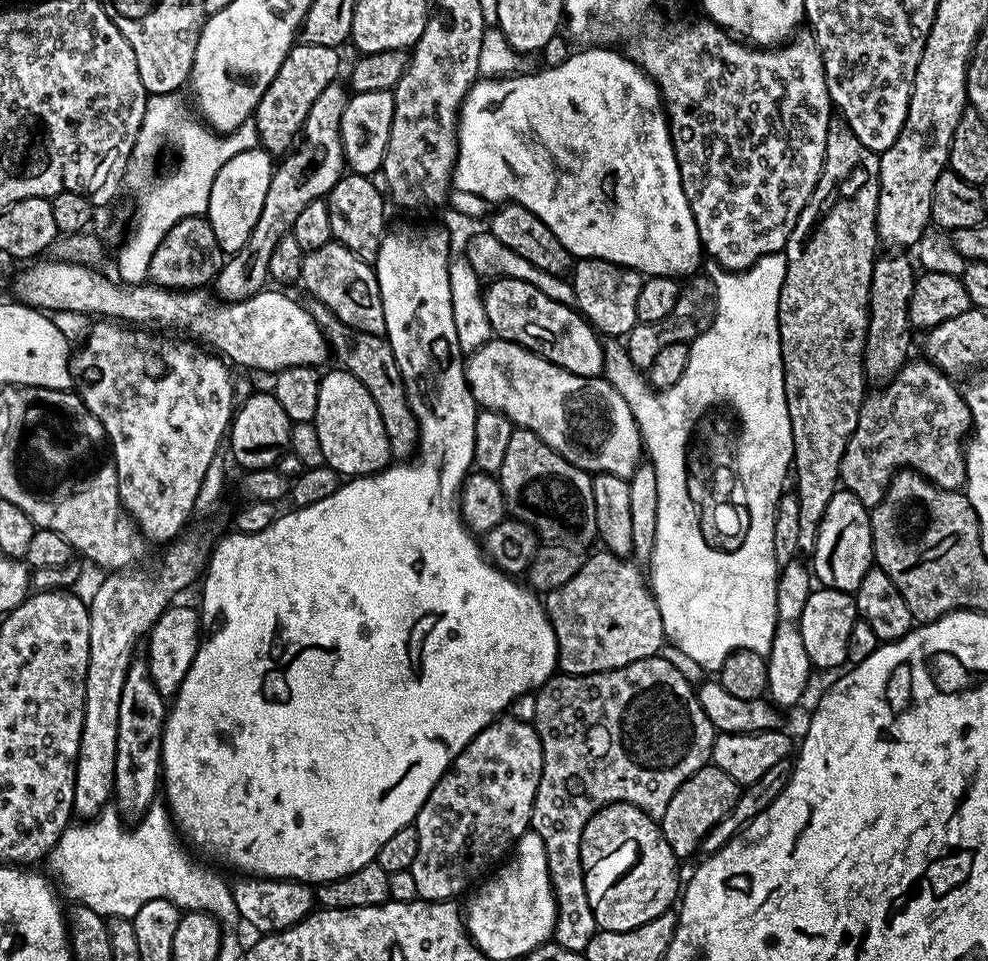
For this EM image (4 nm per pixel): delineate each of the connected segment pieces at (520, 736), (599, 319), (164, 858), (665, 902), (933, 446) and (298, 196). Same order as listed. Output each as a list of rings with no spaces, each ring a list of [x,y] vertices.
[[[505,714],[501,716],[499,720],[483,728],[468,743],[466,750],[462,750],[462,754],[458,754],[458,758],[454,758],[451,766],[444,771],[442,778],[434,786],[434,790],[430,790],[422,810],[416,816],[414,827],[418,834],[418,854],[414,854],[414,862],[410,870],[414,874],[414,883],[418,886],[418,897],[421,900],[451,900],[459,897],[459,892],[466,891],[465,893],[467,893],[485,873],[495,869],[515,849],[516,843],[524,837],[525,832],[529,831],[532,822],[532,811],[534,810],[534,798],[538,794],[538,782],[542,778],[542,742],[538,738],[535,727],[529,721],[527,724],[526,721],[519,720],[518,717],[512,715]]]
[[[605,260],[575,261],[570,272],[577,312],[604,338],[624,338],[638,322],[638,294],[642,291],[645,277],[621,264]]]
[[[153,803],[148,813],[131,826],[126,826],[120,813],[112,806],[103,808],[98,816],[80,823],[84,825],[76,823],[80,822],[69,823],[46,857],[46,865],[48,864],[49,868],[47,871],[61,889],[64,887],[73,896],[73,901],[90,906],[90,910],[105,918],[121,916],[131,920],[138,914],[138,910],[142,910],[142,906],[146,906],[146,902],[165,900],[174,902],[174,906],[178,906],[184,912],[207,912],[225,929],[241,923],[238,906],[234,906],[234,894],[229,881],[224,881],[218,873],[211,872],[210,869],[203,868],[198,861],[192,860],[193,853],[182,843],[172,823],[172,817],[163,803]]]
[[[608,804],[586,822],[580,843],[584,885],[597,929],[625,932],[646,926],[658,914],[677,903],[682,876],[676,873],[678,858],[662,834],[659,823],[638,804]]]
[[[909,359],[904,369],[893,380],[883,385],[876,393],[865,395],[864,405],[858,414],[858,426],[850,434],[846,454],[842,454],[840,482],[843,491],[854,494],[858,502],[868,509],[874,509],[888,489],[888,483],[898,470],[911,470],[924,476],[932,484],[946,490],[960,490],[964,487],[966,466],[964,465],[964,448],[962,441],[969,435],[972,415],[960,390],[956,390],[953,381],[945,376],[935,364],[927,359]]]
[[[333,82],[330,86],[326,86],[326,90],[322,90],[322,94],[318,94],[318,98],[314,98],[314,106],[310,106],[310,112],[306,114],[298,143],[281,159],[285,159],[281,164],[279,161],[273,167],[262,214],[259,215],[249,240],[240,250],[225,259],[220,273],[215,278],[214,292],[221,301],[245,300],[265,291],[270,280],[268,275],[270,254],[278,245],[278,241],[283,235],[291,233],[298,213],[307,204],[327,197],[341,176],[345,175],[346,165],[340,127],[350,92],[343,83],[341,84]]]

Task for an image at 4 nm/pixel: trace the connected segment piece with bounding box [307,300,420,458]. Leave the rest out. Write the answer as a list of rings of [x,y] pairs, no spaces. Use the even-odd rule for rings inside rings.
[[[312,300],[307,305],[308,313],[314,318],[314,322],[324,332],[324,338],[328,341],[331,355],[336,356],[335,363],[345,372],[354,374],[366,390],[370,390],[370,398],[374,398],[374,406],[378,406],[378,414],[382,414],[382,426],[386,426],[386,438],[396,458],[408,458],[417,451],[420,430],[418,421],[408,405],[406,390],[402,382],[402,374],[398,370],[398,362],[394,358],[394,350],[390,350],[387,339],[384,336],[375,336],[362,330],[354,330],[346,326],[337,318],[322,302]]]

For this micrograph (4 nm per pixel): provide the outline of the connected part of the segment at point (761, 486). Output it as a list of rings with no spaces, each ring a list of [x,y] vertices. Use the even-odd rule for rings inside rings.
[[[783,252],[766,254],[762,258],[758,258],[758,262],[754,262],[751,266],[749,266],[749,268],[742,270],[741,272],[730,272],[727,268],[723,268],[721,264],[715,262],[709,263],[709,265],[709,268],[706,268],[706,274],[714,282],[714,286],[716,287],[716,313],[712,319],[712,325],[708,327],[708,329],[706,329],[705,332],[703,332],[700,336],[696,337],[695,340],[691,341],[690,347],[688,349],[686,370],[682,370],[682,378],[678,378],[678,382],[674,382],[674,386],[670,386],[669,388],[663,390],[650,390],[649,385],[644,382],[641,382],[641,384],[636,384],[633,386],[632,392],[630,391],[628,405],[630,406],[630,410],[636,419],[636,425],[640,431],[640,439],[644,441],[644,452],[646,453],[647,459],[654,466],[654,474],[658,474],[658,530],[654,530],[654,550],[652,551],[652,559],[650,561],[650,567],[652,567],[652,576],[650,572],[650,589],[652,595],[656,597],[656,605],[662,614],[664,635],[670,641],[670,644],[673,644],[673,646],[676,647],[686,659],[693,660],[693,662],[696,663],[698,667],[705,668],[705,670],[708,671],[708,674],[712,674],[715,673],[722,665],[724,665],[726,658],[734,650],[745,648],[746,650],[754,650],[754,654],[762,654],[763,656],[767,657],[770,646],[774,642],[774,634],[776,633],[776,625],[778,623],[776,619],[776,578],[778,575],[778,565],[776,559],[774,558],[774,514],[776,513],[776,503],[780,500],[781,496],[785,495],[786,492],[786,488],[784,488],[784,479],[786,479],[787,476],[789,479],[790,476],[792,455],[794,454],[794,434],[792,433],[792,427],[790,426],[790,418],[787,415],[788,407],[786,406],[786,386],[784,385],[784,363],[782,362],[782,350],[780,349],[780,331],[778,330],[778,298],[780,297],[780,291],[782,290],[782,282],[786,282],[786,258],[784,257]],[[704,460],[717,460],[716,472],[712,472],[711,466],[704,464]],[[708,487],[717,488],[718,491],[724,492],[723,499],[725,501],[731,502],[737,506],[742,505],[743,511],[746,513],[742,520],[742,531],[738,539],[735,541],[735,543],[733,543],[737,544],[734,546],[731,545],[731,547],[724,546],[724,556],[708,556],[708,550],[710,550],[710,552],[714,550],[714,554],[716,554],[717,545],[715,543],[711,544],[710,546],[706,546],[706,548],[700,548],[700,536],[705,536],[706,542],[714,542],[711,529],[709,528],[704,532],[692,532],[692,514],[686,514],[686,510],[692,510],[692,508],[684,508],[684,500],[706,500],[708,492],[704,490],[704,488]]]

